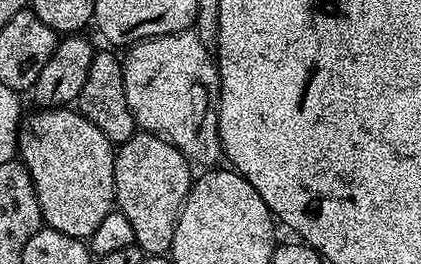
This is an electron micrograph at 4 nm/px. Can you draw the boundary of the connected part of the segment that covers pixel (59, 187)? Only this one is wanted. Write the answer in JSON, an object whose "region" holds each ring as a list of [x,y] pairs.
{"region":[[[75,108],[40,109],[33,117],[25,116],[18,134],[18,157],[33,180],[34,191],[37,192],[38,203],[41,204],[43,224],[47,228],[62,231],[71,237],[87,239],[96,230],[98,223],[102,223],[102,219],[113,212],[116,204],[116,149],[108,136],[98,131],[98,127],[94,127],[94,123],[90,123],[90,119],[86,119]]]}

